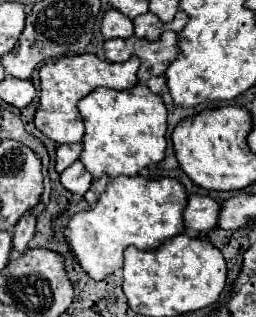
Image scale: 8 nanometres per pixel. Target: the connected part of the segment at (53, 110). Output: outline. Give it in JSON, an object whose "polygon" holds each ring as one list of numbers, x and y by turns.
{"polygon":[[79,54,79,56,59,58,55,64,53,62,45,64,39,72,41,98,39,98,37,112,35,112,35,126,57,144,81,142,85,134,85,126,77,110,77,102,99,86,107,86,115,90,133,88,137,84,137,70,139,70,137,56,131,56,127,62,113,64,107,60,99,60,95,54]]}

